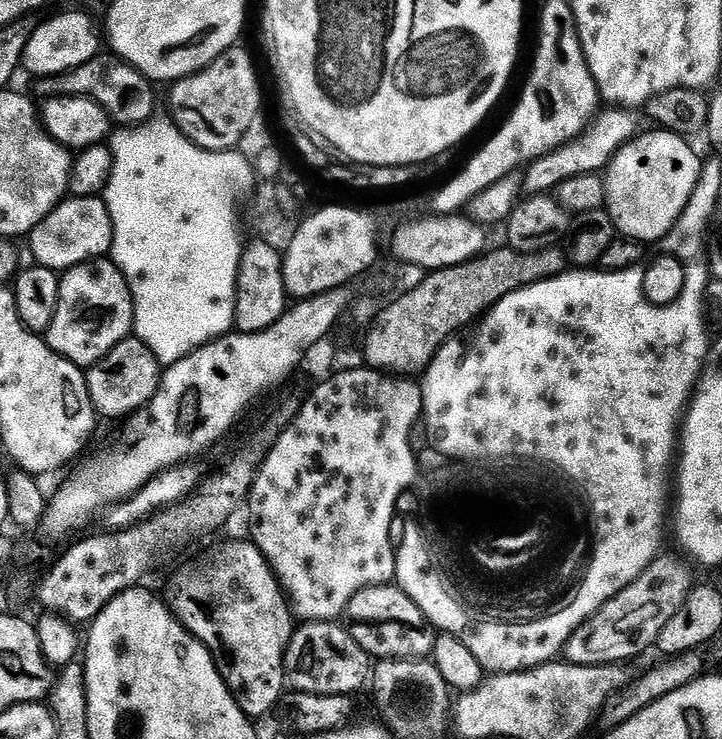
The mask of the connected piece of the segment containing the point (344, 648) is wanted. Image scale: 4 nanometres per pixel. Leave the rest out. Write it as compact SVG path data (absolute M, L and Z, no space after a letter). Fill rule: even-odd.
M305 621L292 634L284 655L289 685L298 692L355 695L371 679L374 670L372 657L355 642L347 627L335 621Z

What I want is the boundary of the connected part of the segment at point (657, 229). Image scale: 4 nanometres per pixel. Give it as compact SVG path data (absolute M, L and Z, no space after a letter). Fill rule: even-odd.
M652 130L638 134L635 139L622 148L616 157L608 163L604 185L608 195L606 211L614 222L617 233L621 237L635 240L641 245L655 245L663 240L664 235L678 222L684 213L684 207L690 202L690 194L694 194L694 186L700 177L702 156L691 148L685 137L667 130Z

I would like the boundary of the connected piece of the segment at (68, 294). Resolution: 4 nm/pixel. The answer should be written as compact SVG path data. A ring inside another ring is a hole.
M111 259L88 260L60 276L58 310L46 333L48 344L59 356L81 366L97 364L118 342L129 339L133 328L132 295Z

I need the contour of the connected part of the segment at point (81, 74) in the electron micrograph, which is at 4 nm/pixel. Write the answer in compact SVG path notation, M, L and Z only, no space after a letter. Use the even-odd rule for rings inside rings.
M101 54L90 58L82 66L64 73L63 76L50 76L39 81L41 97L85 96L102 110L106 110L109 121L116 126L144 126L153 119L156 112L156 92L153 81L143 76L134 66L115 54Z

